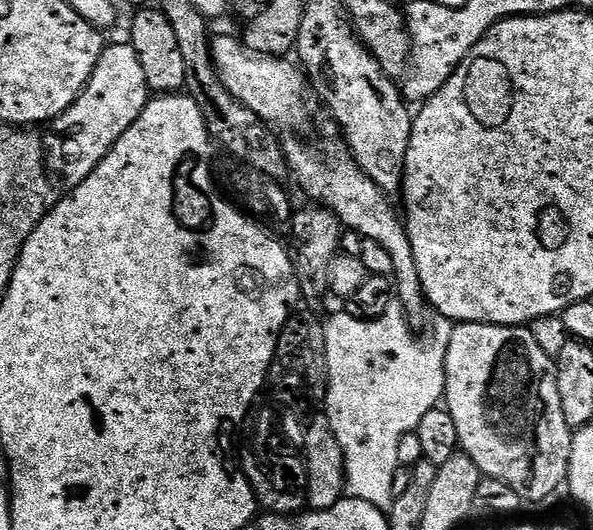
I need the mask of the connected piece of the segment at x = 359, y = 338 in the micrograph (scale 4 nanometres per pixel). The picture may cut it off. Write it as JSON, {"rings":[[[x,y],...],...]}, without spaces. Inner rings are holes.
{"rings":[[[396,301],[376,317],[353,315],[333,315],[324,320],[327,369],[323,414],[329,419],[329,427],[339,441],[339,449],[343,449],[345,495],[367,501],[388,513],[393,507],[395,488],[398,486],[397,471],[401,467],[399,441],[407,433],[416,431],[424,415],[431,413],[431,409],[444,400],[445,350],[451,341],[454,324],[450,320],[438,318],[433,327],[434,335],[426,343],[420,343],[413,336],[414,328],[405,315],[405,308]]]}

